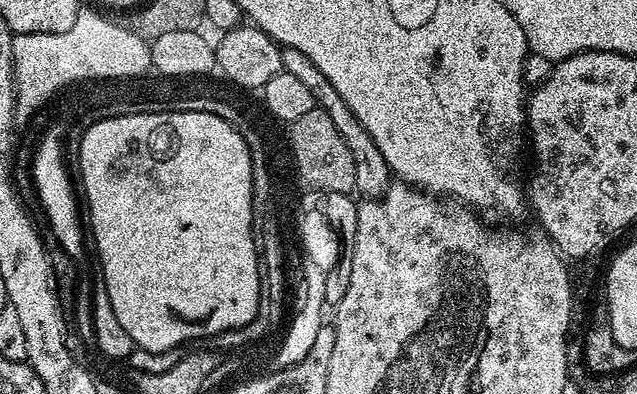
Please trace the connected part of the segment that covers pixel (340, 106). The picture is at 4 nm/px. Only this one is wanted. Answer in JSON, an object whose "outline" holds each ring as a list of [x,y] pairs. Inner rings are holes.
{"outline":[[[288,46],[282,47],[282,52],[283,70],[297,76],[297,80],[301,80],[301,84],[305,84],[305,88],[309,88],[309,92],[313,92],[316,107],[329,112],[329,120],[333,120],[337,132],[341,132],[341,140],[345,140],[345,145],[348,146],[349,152],[353,156],[353,168],[357,168],[355,190],[363,193],[364,199],[382,199],[393,175],[387,166],[385,156],[381,156],[381,148],[377,148],[377,144],[373,144],[373,136],[369,136],[365,124],[361,124],[361,120],[357,120],[357,116],[353,116],[349,104],[345,104],[345,100],[341,100],[341,96],[337,94],[337,88],[333,88],[333,84],[329,84],[325,72],[321,72],[321,68],[317,68],[317,64],[313,64],[313,60],[309,60],[309,56],[297,52],[297,48]]]}

